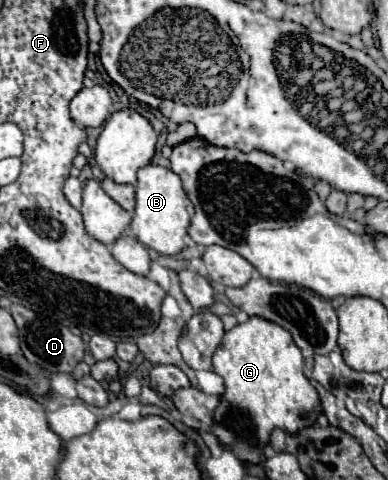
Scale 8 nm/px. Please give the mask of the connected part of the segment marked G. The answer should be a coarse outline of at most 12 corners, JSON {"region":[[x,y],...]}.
{"region":[[234,326],[212,370],[226,390],[210,434],[262,464],[274,428],[318,424],[292,336]]}

